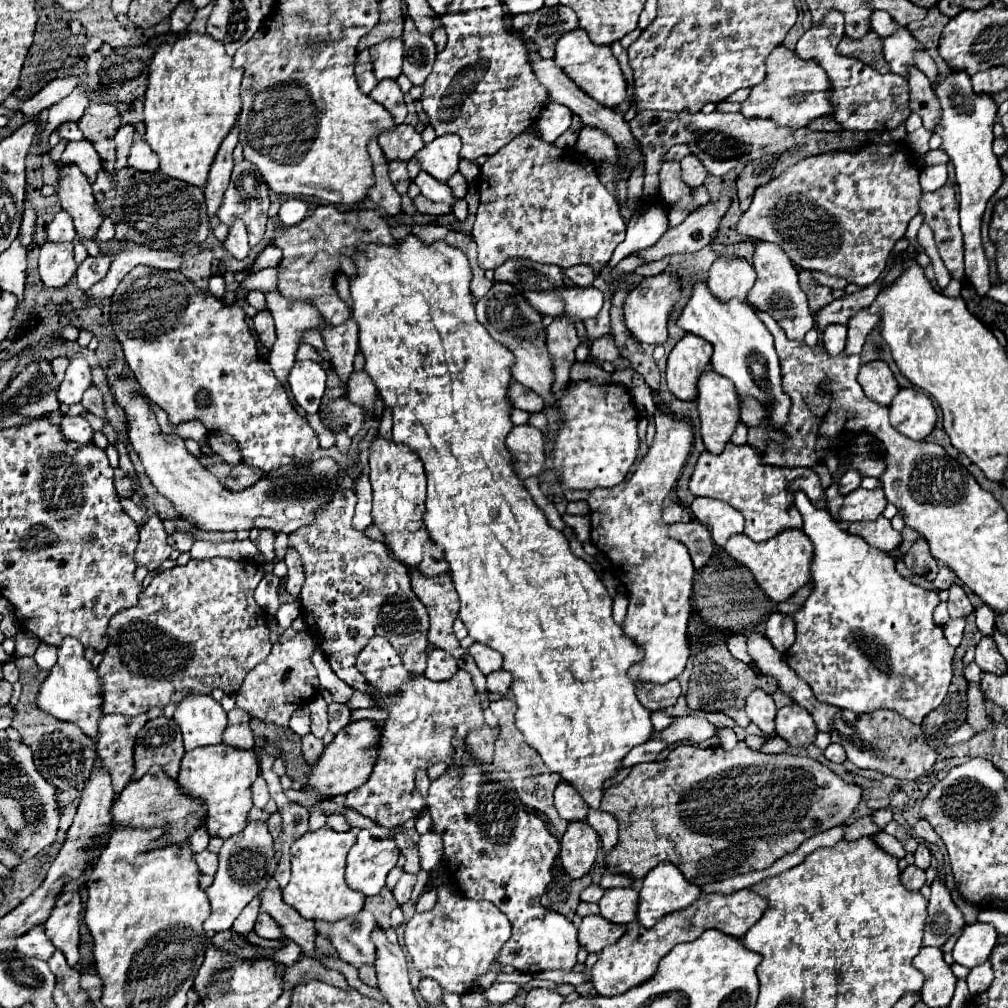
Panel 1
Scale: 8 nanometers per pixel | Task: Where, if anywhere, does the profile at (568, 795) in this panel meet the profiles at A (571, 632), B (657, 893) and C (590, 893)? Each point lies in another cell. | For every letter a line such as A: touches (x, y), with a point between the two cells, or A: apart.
A: touches (578, 792)
B: apart
C: apart

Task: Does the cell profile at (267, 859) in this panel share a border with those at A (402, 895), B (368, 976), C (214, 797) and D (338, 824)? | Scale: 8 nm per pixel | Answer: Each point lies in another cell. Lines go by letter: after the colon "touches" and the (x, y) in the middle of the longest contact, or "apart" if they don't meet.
A: apart
B: apart
C: touches (236, 833)
D: apart

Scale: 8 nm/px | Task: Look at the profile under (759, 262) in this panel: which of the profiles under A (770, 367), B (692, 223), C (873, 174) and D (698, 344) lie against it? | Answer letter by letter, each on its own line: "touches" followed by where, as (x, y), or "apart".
A: touches (750, 304)
B: apart
C: touches (782, 248)
D: apart

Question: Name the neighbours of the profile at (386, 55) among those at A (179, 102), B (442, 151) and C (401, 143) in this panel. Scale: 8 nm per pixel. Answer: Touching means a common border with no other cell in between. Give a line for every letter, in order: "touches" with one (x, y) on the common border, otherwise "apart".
A: apart
B: apart
C: apart

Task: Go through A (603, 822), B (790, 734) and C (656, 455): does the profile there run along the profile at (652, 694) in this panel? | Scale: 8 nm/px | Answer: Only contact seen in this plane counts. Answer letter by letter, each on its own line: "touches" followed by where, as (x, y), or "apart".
A: apart
B: apart
C: touches (656, 683)

